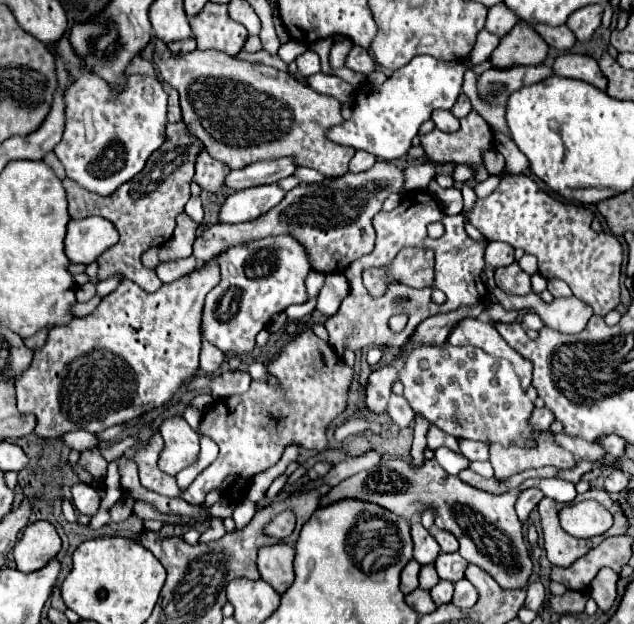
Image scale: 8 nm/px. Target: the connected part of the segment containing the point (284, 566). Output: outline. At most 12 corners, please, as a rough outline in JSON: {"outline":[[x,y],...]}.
{"outline":[[294,546],[258,550],[258,570],[278,594],[294,582]]}

